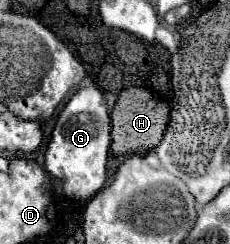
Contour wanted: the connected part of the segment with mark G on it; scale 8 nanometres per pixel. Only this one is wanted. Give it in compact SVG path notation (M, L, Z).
M96 86L80 88L66 108L60 112L52 140L46 150L46 170L64 184L64 196L72 200L92 198L106 182L106 162L110 150L110 114L106 114L106 100Z

